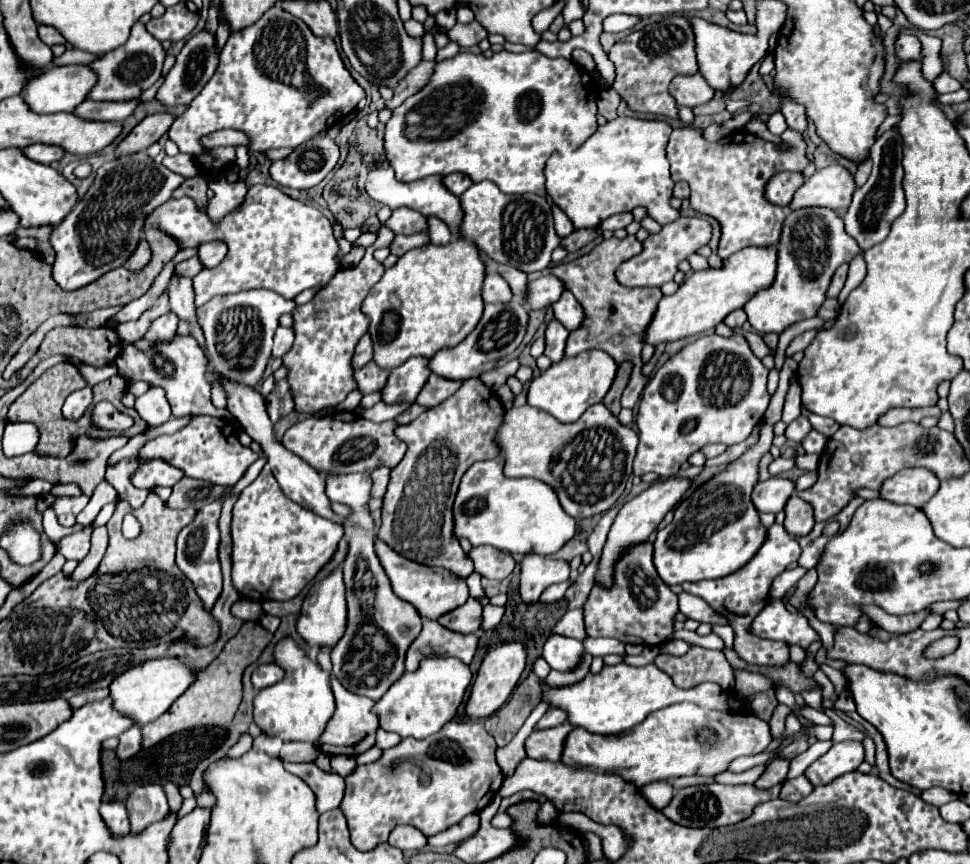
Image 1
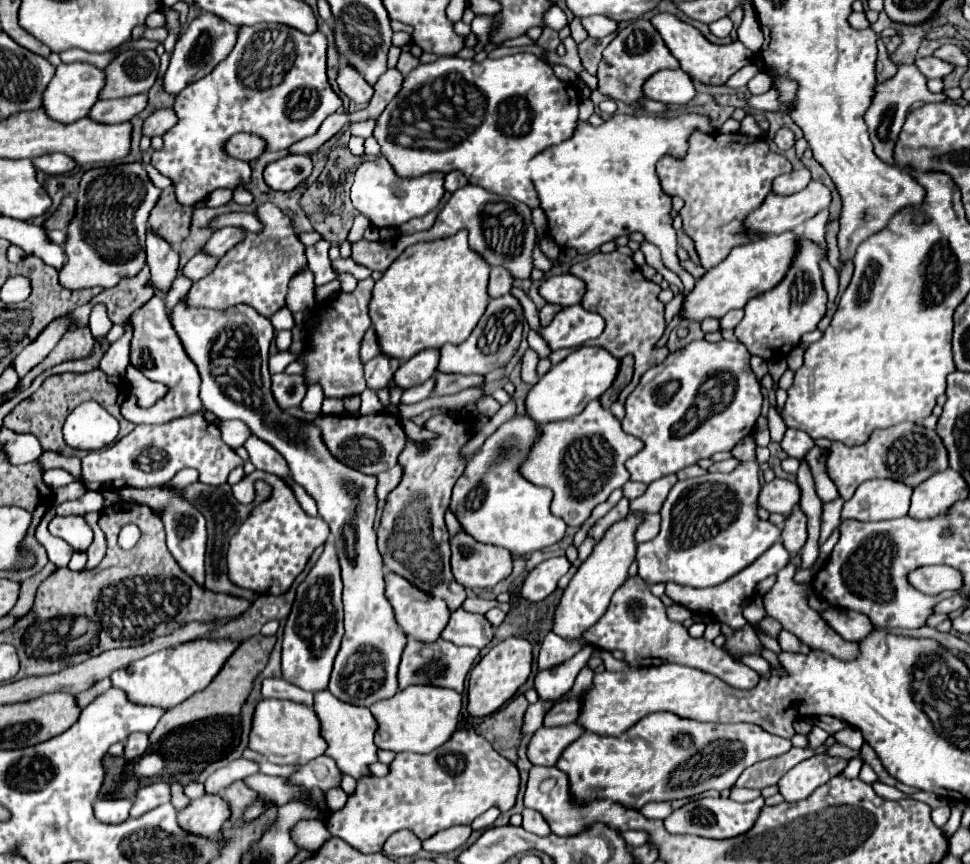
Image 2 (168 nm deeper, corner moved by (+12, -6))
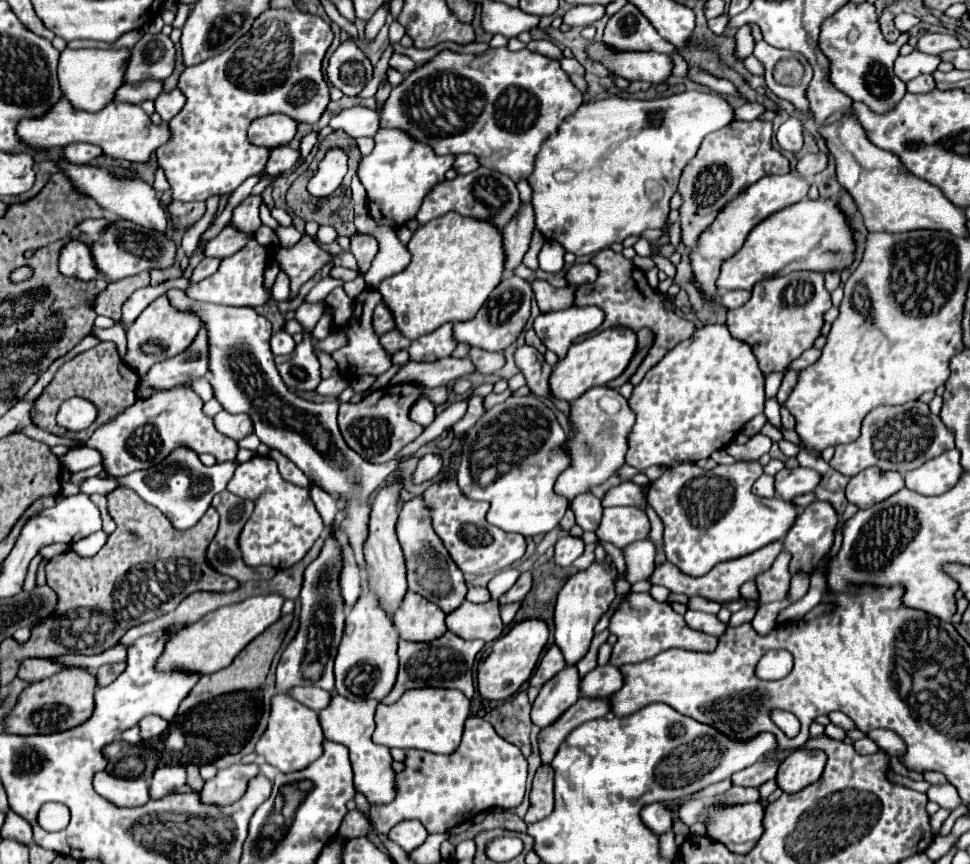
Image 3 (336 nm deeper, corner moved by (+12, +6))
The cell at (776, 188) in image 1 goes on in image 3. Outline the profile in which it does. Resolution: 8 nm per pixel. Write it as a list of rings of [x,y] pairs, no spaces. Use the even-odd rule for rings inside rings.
[[[818,152],[818,154],[806,154],[798,160],[798,174],[800,176],[814,176],[818,172],[822,172],[826,166],[828,166],[828,160],[830,160],[830,154],[828,152]]]

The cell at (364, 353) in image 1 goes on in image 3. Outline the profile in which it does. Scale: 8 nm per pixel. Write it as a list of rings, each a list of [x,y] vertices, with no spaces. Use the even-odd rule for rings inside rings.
[[[380,302],[374,310],[374,330],[378,334],[384,334],[384,332],[392,330],[394,326],[396,326],[396,322],[394,322],[394,316],[392,316],[390,308],[384,302]]]

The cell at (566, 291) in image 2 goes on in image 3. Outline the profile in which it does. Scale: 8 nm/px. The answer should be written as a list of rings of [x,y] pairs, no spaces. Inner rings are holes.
[[[576,262],[568,274],[566,274],[568,282],[572,284],[586,284],[586,282],[594,282],[598,278],[598,270],[592,262]]]

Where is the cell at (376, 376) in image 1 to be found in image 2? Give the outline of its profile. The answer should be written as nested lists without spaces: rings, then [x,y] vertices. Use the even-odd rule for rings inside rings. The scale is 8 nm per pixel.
[[[378,354],[376,358],[372,358],[370,362],[364,364],[366,386],[370,390],[386,388],[398,366],[400,366],[400,362],[396,362],[394,358],[384,358],[384,354]]]

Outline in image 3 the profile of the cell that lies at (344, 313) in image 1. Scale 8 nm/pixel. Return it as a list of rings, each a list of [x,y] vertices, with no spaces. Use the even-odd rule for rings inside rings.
[[[364,290],[354,304],[354,314],[350,318],[350,322],[344,326],[346,334],[348,334],[348,346],[336,350],[332,354],[332,358],[338,362],[338,370],[344,378],[354,380],[362,374],[372,374],[378,376],[382,372],[386,372],[392,366],[392,356],[382,348],[382,344],[378,342],[378,334],[372,328],[372,310],[376,308],[376,304],[382,300],[378,290]]]

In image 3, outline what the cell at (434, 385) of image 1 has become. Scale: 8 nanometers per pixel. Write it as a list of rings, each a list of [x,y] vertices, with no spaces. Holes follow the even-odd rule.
[[[482,348],[470,350],[470,358],[476,364],[480,374],[494,374],[496,370],[500,370],[506,364],[506,358],[502,352],[488,352]]]

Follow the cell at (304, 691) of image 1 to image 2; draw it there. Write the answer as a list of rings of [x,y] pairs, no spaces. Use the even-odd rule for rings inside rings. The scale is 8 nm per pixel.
[[[264,698],[256,704],[250,730],[250,750],[264,754],[274,764],[306,764],[308,760],[324,754],[326,740],[320,734],[322,724],[314,708],[290,700]]]

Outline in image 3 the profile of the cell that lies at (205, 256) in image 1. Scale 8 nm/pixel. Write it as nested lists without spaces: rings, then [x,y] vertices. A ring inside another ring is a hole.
[[[248,196],[232,216],[232,224],[240,226],[240,230],[258,230],[262,226],[260,222],[260,206],[262,196]]]

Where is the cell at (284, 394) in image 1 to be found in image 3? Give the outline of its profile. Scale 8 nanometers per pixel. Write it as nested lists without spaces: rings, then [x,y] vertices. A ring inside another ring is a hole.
[[[304,332],[304,340],[286,356],[276,356],[276,368],[290,390],[316,390],[320,384],[320,364],[314,354],[312,334]]]

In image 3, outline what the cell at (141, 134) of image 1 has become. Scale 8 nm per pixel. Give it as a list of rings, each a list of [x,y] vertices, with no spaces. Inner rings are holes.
[[[174,88],[170,92],[162,92],[156,100],[156,112],[162,116],[164,122],[170,122],[186,104],[186,96],[180,92],[180,88]]]

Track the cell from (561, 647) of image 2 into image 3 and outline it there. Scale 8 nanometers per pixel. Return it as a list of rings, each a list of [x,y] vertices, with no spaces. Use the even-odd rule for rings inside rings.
[[[552,644],[552,646],[546,650],[540,666],[536,668],[536,672],[532,674],[532,678],[530,678],[528,684],[534,686],[534,688],[542,688],[548,680],[552,680],[552,678],[554,678],[558,672],[562,672],[564,668],[566,668],[566,666],[564,666],[564,658],[562,658],[560,650]]]

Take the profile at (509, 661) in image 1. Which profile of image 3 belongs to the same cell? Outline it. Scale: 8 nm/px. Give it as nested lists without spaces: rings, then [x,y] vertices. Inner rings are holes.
[[[524,620],[518,622],[506,636],[498,638],[490,648],[484,660],[478,664],[478,690],[488,700],[506,700],[520,690],[520,686],[532,676],[538,658],[548,642],[550,630],[544,620]]]

